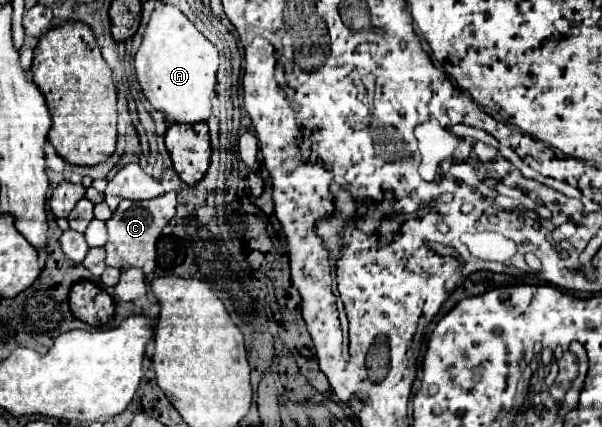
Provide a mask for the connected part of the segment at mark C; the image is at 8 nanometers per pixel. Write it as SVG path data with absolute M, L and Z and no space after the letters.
M164 193L156 199L148 201L120 201L118 209L106 221L108 227L108 243L106 249L106 265L116 269L128 267L144 267L148 261L156 259L156 241L162 235L162 227L174 217L176 211L176 193Z

